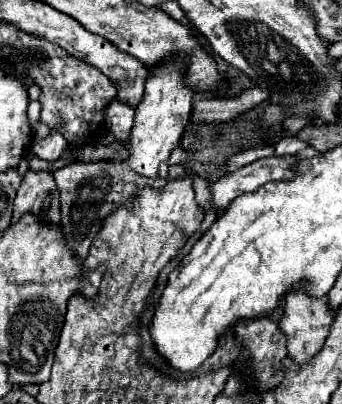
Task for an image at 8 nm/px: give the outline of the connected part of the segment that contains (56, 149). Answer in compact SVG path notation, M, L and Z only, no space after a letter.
M52 131L46 139L36 139L32 143L32 153L44 161L58 161L66 149L66 139Z

